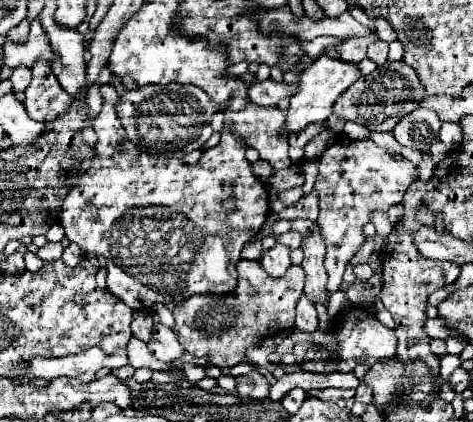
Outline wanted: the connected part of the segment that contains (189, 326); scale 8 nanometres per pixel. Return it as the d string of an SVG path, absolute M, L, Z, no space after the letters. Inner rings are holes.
M239 260L237 272L239 284L233 294L199 294L195 298L189 298L189 302L183 302L183 306L173 308L173 332L177 334L185 352L199 358L209 358L219 368L233 368L243 362L249 344L291 330L295 326L295 304L303 296L305 274L301 266L289 266L283 278L273 280L263 274L259 260Z

